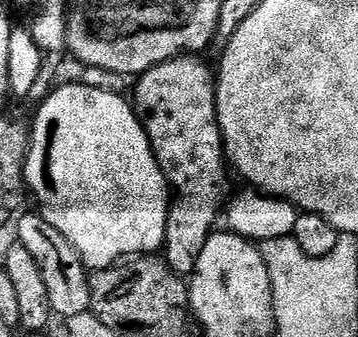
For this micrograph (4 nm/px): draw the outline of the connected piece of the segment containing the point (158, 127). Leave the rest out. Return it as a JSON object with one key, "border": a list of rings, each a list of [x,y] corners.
{"border":[[[195,54],[175,56],[150,68],[134,81],[135,100],[133,107],[136,116],[143,121],[143,129],[151,143],[151,149],[159,160],[161,170],[165,174],[167,183],[173,189],[173,199],[169,218],[165,226],[165,242],[161,255],[168,266],[184,278],[189,278],[195,272],[197,258],[201,258],[201,250],[205,250],[205,242],[209,242],[211,233],[216,231],[218,222],[225,212],[225,205],[229,200],[227,192],[227,172],[229,161],[223,151],[223,131],[215,119],[215,82],[217,76],[209,65]]]}

